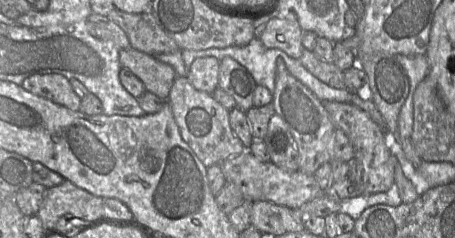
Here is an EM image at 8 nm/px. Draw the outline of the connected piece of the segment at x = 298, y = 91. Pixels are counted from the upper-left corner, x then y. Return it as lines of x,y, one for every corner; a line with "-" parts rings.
277,59
276,80
272,104
275,114
289,126
299,151
299,170
314,175
324,163
331,163
332,143
335,126
331,121
323,102
319,100
302,82
287,69
282,59

